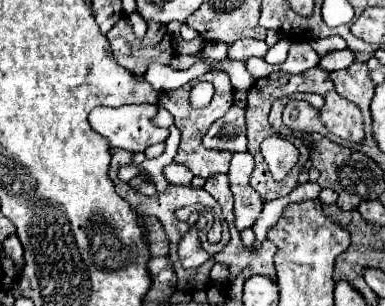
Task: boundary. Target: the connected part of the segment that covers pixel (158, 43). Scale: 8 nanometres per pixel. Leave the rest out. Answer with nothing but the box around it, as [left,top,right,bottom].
[106,16,174,74]

